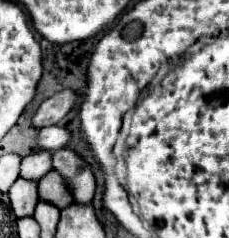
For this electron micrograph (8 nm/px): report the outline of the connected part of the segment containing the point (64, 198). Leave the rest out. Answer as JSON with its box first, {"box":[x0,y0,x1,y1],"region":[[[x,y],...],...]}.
{"box":[39,170,73,208],"region":[[[57,170],[47,172],[39,180],[39,198],[45,200],[45,202],[55,204],[57,208],[65,208],[73,202],[71,192],[67,190],[67,182],[63,180],[63,176]]]}

